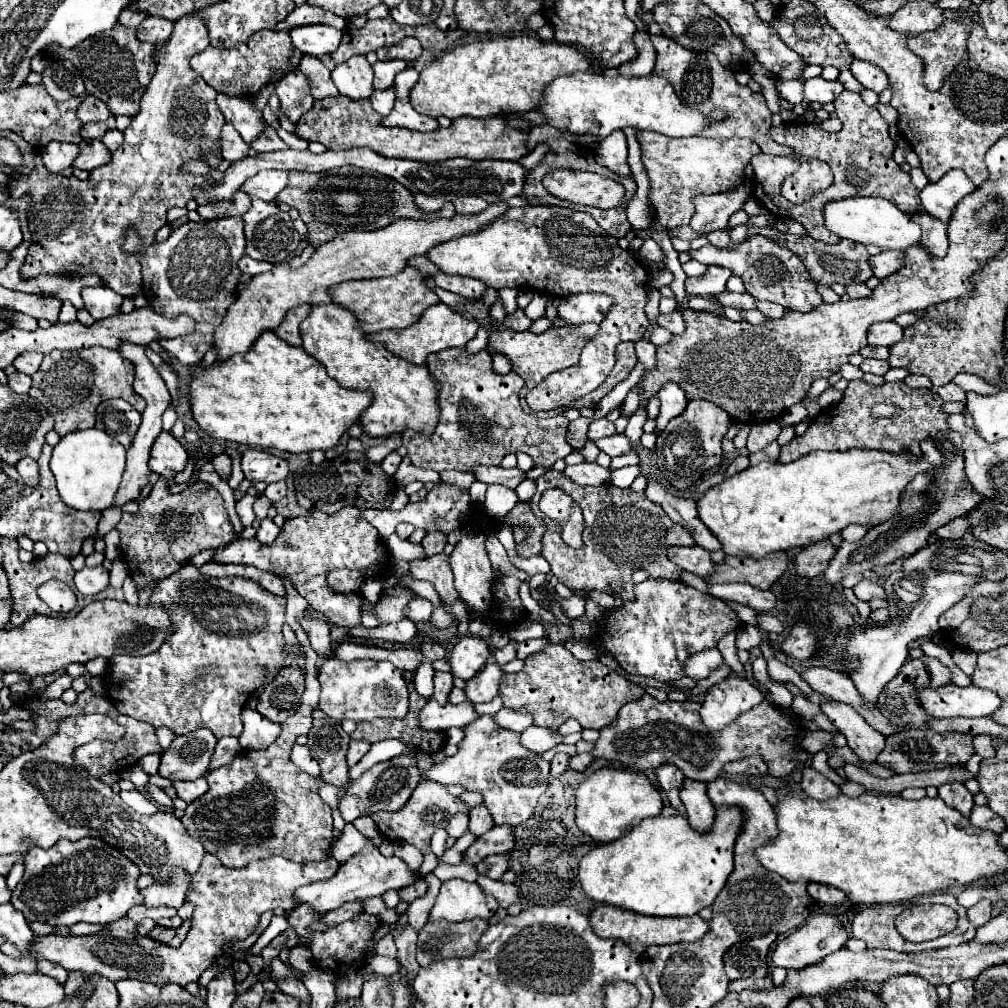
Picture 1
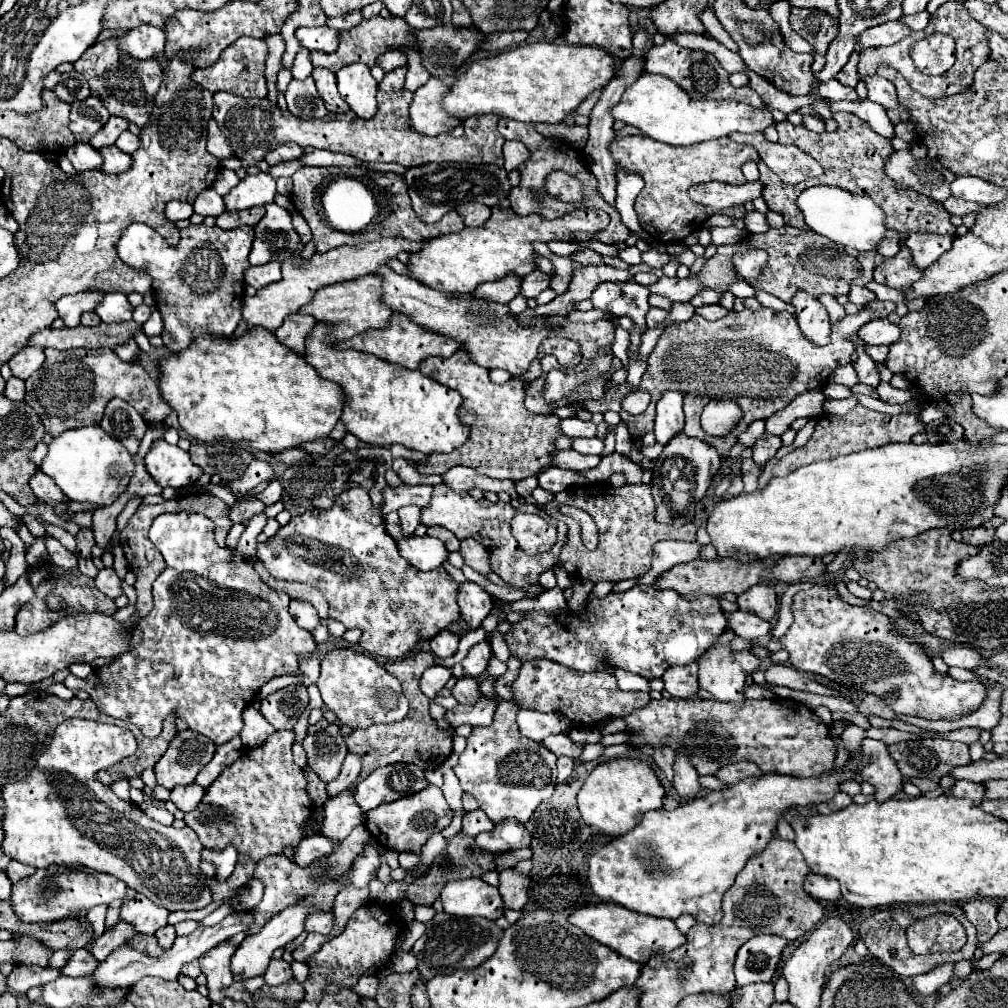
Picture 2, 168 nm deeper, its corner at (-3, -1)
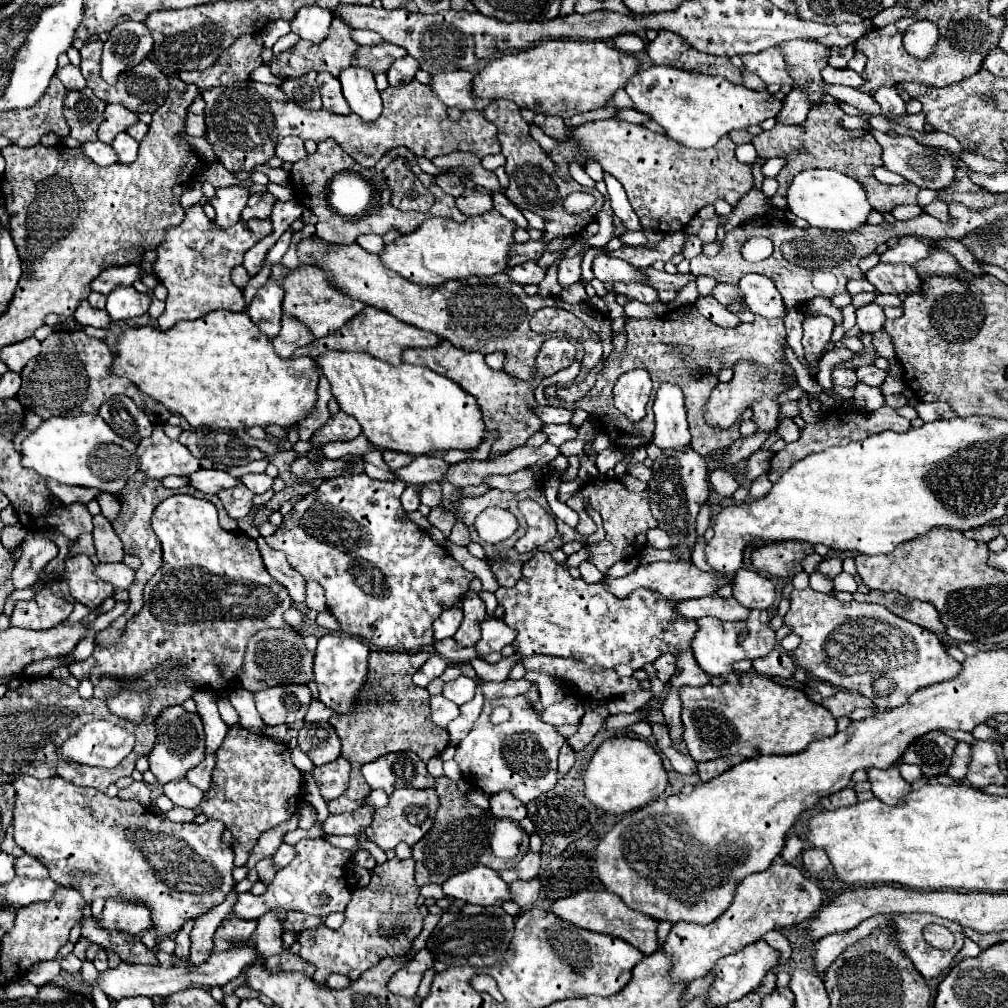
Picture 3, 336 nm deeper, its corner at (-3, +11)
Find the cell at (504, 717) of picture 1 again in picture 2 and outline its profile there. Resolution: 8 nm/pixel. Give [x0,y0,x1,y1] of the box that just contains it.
[517,710,575,742]

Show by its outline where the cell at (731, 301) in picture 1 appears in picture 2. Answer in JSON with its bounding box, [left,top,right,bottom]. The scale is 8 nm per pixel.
[689,288,721,308]

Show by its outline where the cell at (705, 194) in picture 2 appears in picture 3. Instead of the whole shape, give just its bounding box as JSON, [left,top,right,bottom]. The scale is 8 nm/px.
[761,158,785,178]

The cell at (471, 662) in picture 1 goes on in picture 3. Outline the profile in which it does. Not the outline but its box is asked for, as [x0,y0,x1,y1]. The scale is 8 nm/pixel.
[475,618,515,658]

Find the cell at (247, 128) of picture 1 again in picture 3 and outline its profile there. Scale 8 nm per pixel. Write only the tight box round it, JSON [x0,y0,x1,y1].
[201,80,501,172]

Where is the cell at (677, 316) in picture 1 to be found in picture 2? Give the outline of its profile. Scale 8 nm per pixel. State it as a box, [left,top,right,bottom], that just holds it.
[647,308,667,328]

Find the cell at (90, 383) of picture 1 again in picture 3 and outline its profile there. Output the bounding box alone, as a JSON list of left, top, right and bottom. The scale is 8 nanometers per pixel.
[17,330,171,426]

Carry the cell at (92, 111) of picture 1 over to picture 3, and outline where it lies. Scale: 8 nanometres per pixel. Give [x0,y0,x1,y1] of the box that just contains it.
[65,88,105,142]

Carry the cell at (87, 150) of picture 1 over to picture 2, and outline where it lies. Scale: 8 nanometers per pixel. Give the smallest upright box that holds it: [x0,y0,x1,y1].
[99,146,133,174]

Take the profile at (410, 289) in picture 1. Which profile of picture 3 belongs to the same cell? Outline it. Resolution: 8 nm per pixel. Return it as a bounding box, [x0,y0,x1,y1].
[283,266,365,338]

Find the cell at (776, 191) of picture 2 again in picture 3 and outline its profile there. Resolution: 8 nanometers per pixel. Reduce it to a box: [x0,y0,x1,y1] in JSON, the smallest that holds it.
[753,104,921,214]

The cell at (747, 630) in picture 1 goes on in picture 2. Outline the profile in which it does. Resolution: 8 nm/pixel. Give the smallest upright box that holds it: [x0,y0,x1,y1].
[781,584,985,720]

